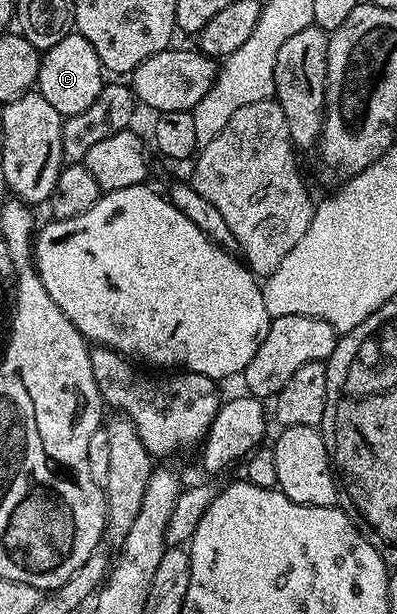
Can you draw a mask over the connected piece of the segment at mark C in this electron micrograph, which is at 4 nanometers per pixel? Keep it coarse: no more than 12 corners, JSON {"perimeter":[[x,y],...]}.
{"perimeter":[[76,31],[41,58],[36,92],[65,119],[102,93],[104,70]]}

